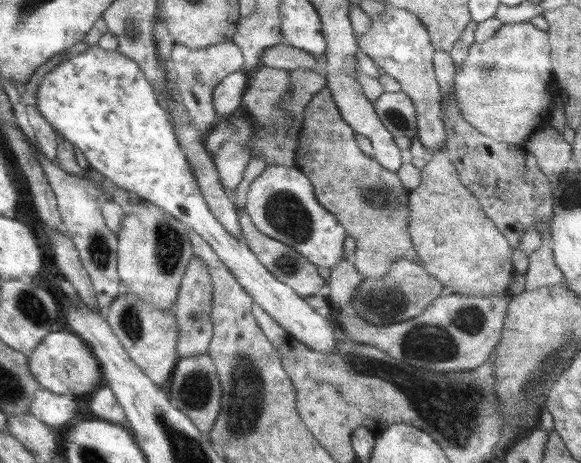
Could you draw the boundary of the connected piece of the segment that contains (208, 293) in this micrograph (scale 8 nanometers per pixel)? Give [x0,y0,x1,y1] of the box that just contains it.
[174,257,213,358]

